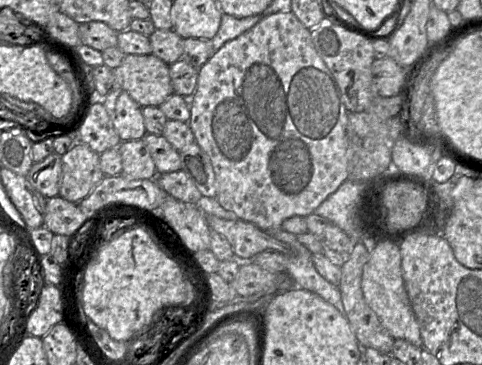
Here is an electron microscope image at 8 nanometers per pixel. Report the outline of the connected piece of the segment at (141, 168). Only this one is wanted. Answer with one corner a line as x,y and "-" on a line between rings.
143,139
121,142
117,148
123,166
120,175
133,179
156,179
156,166

